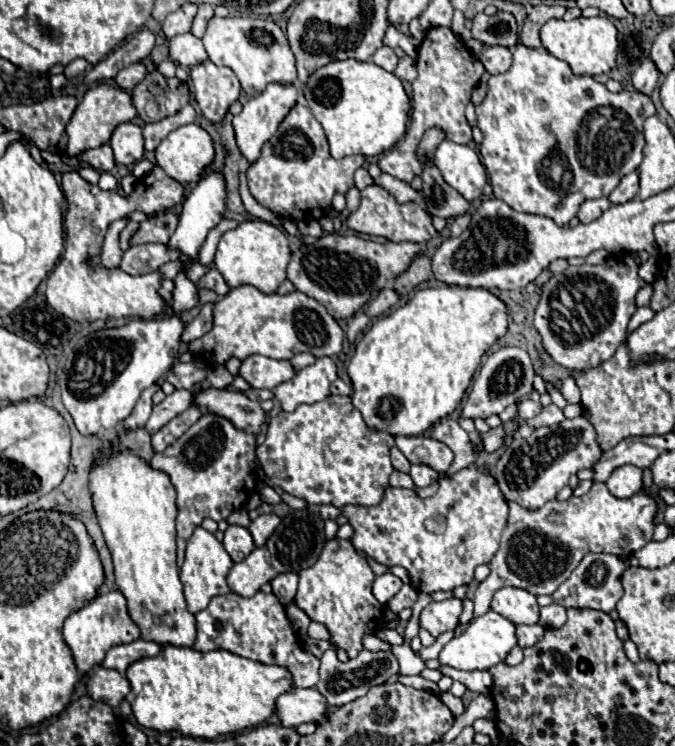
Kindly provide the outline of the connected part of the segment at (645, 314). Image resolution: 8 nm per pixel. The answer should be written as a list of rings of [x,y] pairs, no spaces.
[[[646,306],[646,308],[638,308],[638,310],[634,312],[634,316],[630,318],[630,324],[628,324],[628,334],[632,334],[632,332],[634,332],[640,324],[648,322],[652,316],[654,316],[654,310],[652,310],[650,306]]]

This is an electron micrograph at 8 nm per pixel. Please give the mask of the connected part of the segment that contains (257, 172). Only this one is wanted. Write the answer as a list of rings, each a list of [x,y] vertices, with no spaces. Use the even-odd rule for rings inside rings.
[[[296,104],[276,134],[264,144],[260,158],[250,164],[246,178],[250,194],[278,216],[292,220],[318,220],[328,214],[336,192],[346,194],[346,190],[354,186],[354,166],[360,168],[362,164],[364,156],[334,160],[328,152],[322,126],[306,106]]]

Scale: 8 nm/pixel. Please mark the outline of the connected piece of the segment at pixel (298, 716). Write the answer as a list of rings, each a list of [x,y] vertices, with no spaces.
[[[292,688],[276,700],[276,716],[282,726],[300,726],[304,722],[324,722],[328,714],[328,704],[316,688],[298,690]]]

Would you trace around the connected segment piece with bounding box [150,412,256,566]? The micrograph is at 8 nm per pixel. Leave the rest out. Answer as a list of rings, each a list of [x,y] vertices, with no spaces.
[[[202,414],[200,420],[186,430],[174,444],[164,452],[154,454],[150,464],[166,472],[178,492],[178,564],[184,564],[186,542],[194,528],[202,524],[204,518],[226,520],[234,510],[244,508],[248,498],[256,490],[254,474],[254,434],[238,430],[230,420],[216,414]]]

